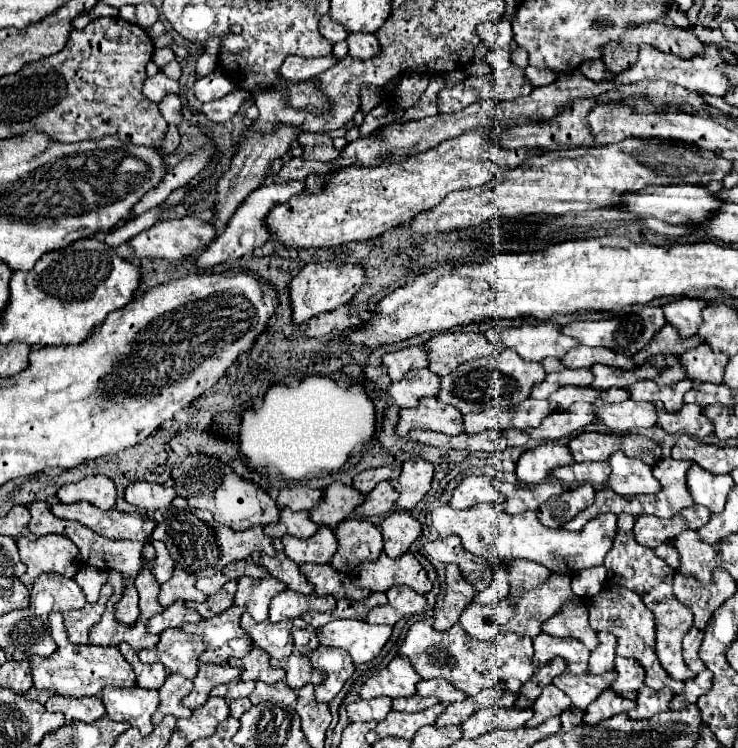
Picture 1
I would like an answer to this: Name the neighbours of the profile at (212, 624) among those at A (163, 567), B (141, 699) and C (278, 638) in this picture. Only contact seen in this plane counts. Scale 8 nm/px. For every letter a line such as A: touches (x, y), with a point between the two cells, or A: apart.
A: apart
B: apart
C: touches (245, 630)

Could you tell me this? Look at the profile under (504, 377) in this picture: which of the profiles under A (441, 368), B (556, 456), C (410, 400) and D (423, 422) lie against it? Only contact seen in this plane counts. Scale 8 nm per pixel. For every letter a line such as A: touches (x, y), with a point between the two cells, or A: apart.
A: touches (471, 360)
B: apart
C: touches (440, 387)
D: touches (451, 405)

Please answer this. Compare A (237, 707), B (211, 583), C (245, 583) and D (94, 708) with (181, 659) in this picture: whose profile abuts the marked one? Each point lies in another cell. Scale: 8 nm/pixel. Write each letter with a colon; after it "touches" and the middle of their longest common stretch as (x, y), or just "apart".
A: apart
B: apart
C: apart
D: apart

